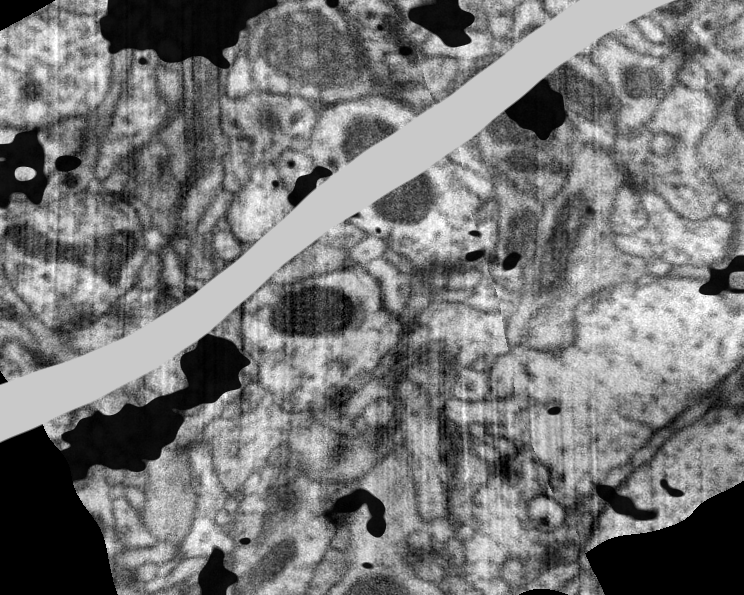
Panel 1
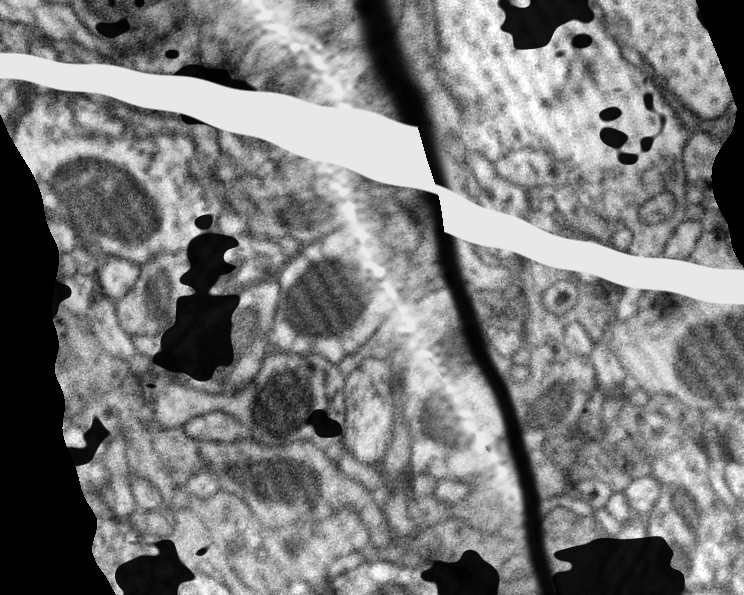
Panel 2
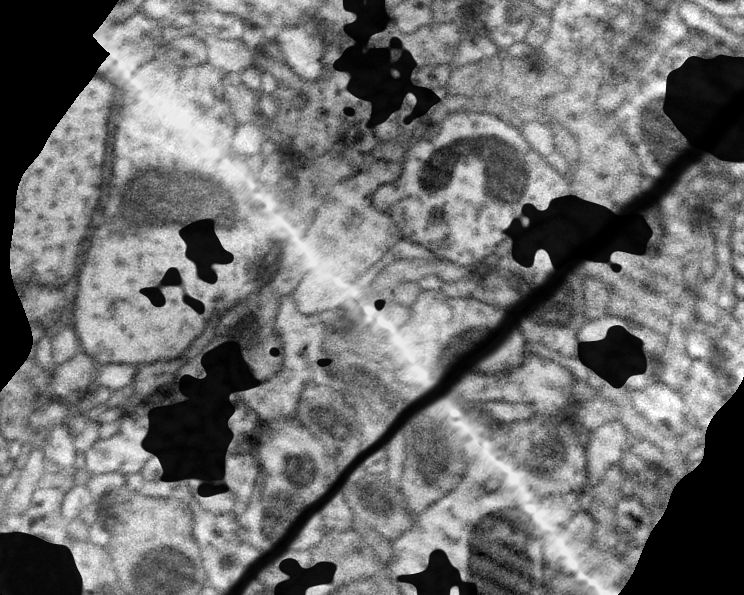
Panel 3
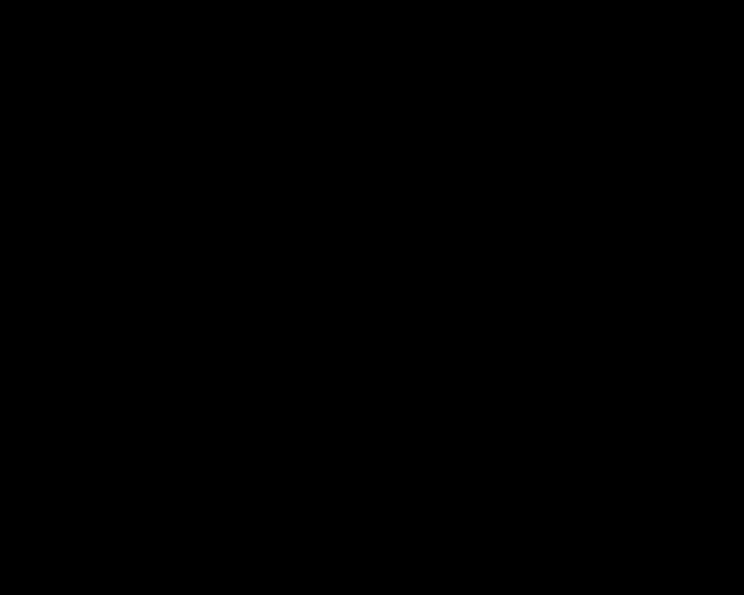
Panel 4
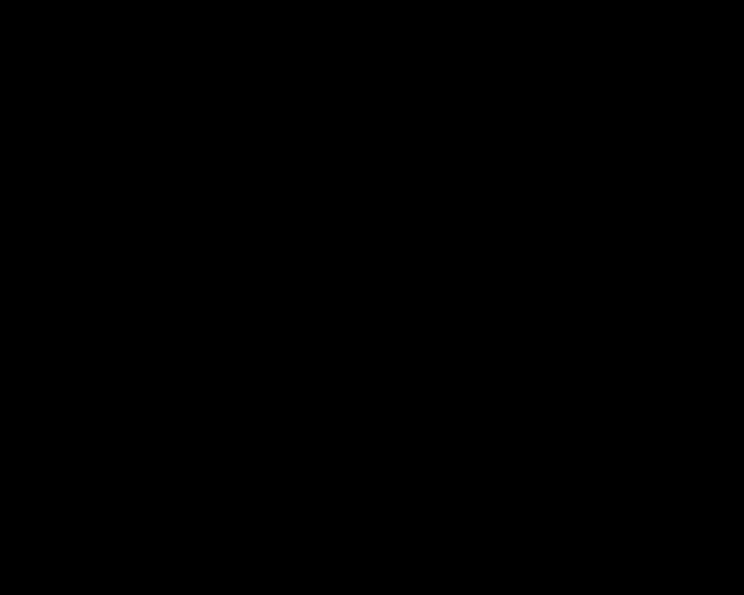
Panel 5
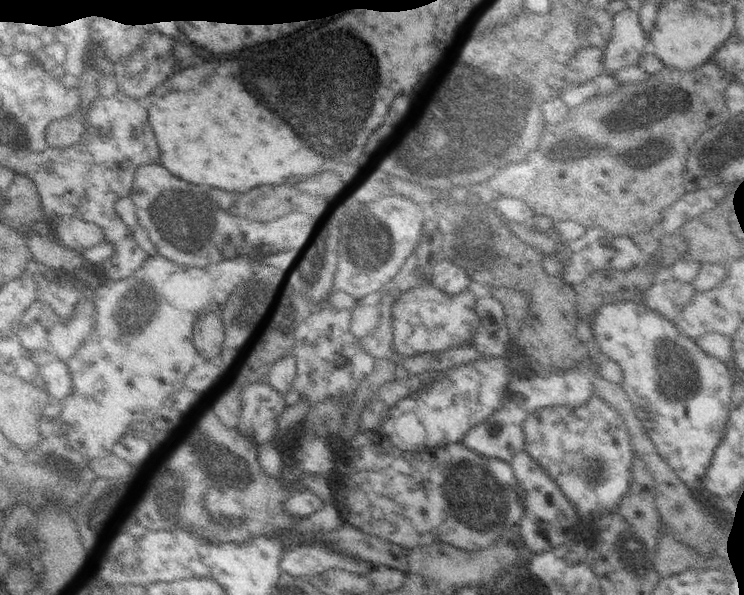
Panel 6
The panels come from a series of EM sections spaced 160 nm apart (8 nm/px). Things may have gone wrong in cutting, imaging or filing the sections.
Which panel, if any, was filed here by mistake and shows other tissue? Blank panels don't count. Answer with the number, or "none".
none

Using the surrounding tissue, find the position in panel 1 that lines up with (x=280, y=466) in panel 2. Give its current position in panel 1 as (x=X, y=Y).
(x=218, y=127)

